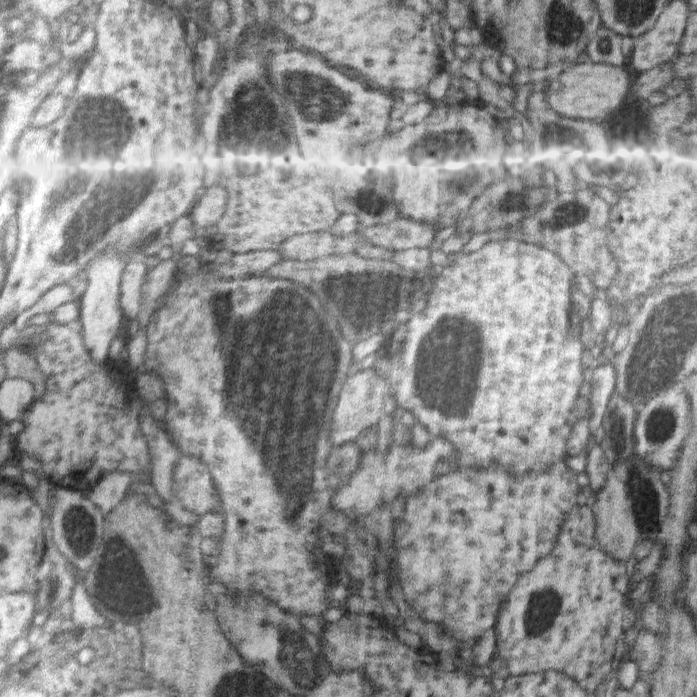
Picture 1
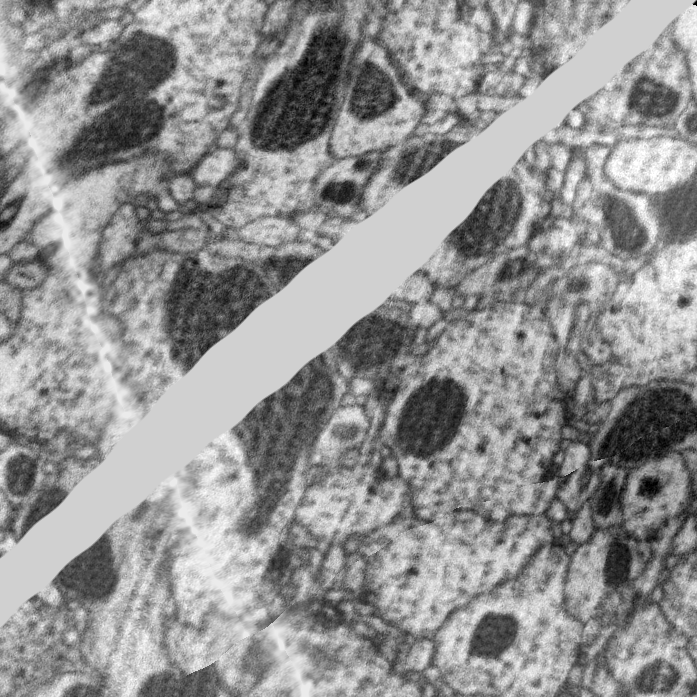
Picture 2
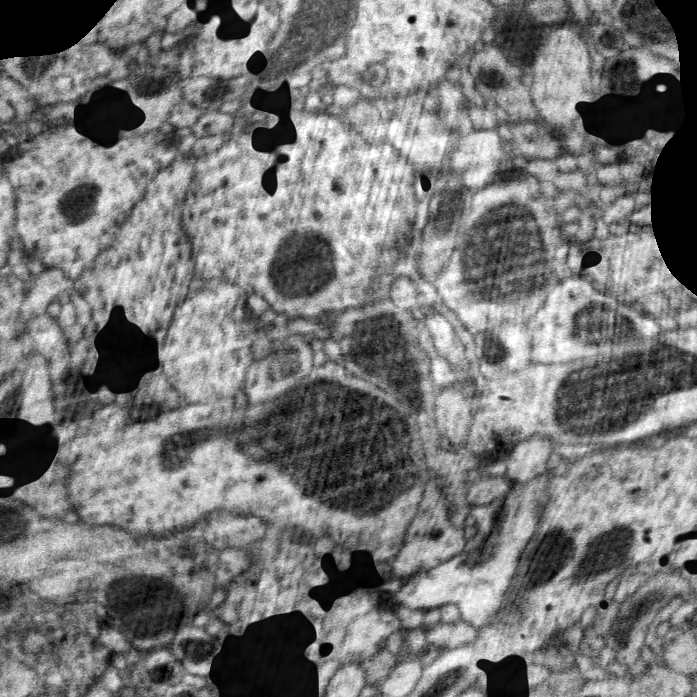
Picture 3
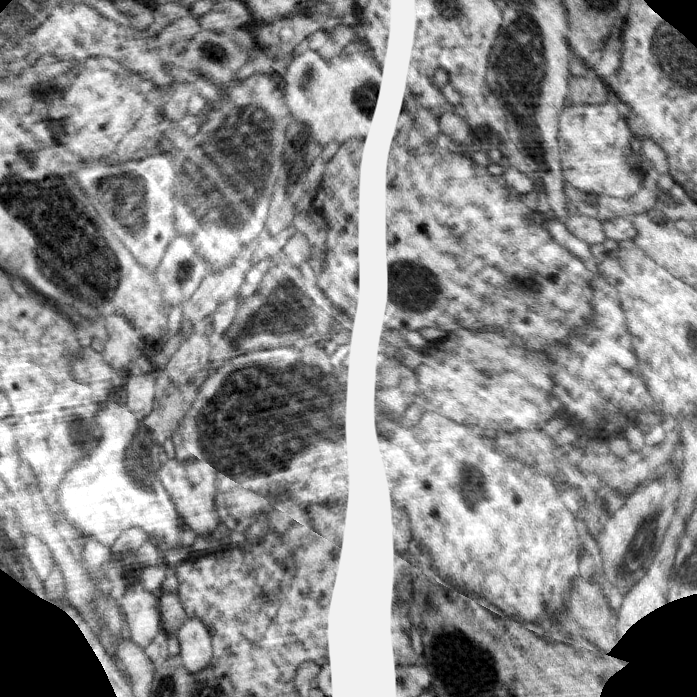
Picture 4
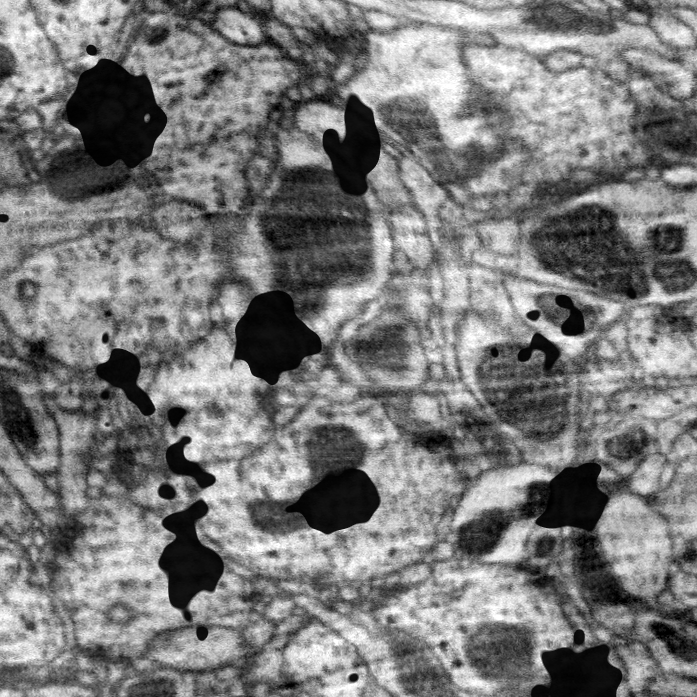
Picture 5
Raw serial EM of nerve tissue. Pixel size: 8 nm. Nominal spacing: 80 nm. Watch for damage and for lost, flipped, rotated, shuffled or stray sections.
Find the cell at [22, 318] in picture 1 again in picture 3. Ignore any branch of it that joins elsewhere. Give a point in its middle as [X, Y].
[451, 636]

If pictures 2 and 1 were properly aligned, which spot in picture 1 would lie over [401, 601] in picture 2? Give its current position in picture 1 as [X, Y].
[449, 602]

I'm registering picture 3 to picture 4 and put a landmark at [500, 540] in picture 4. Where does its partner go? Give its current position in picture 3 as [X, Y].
[127, 477]

